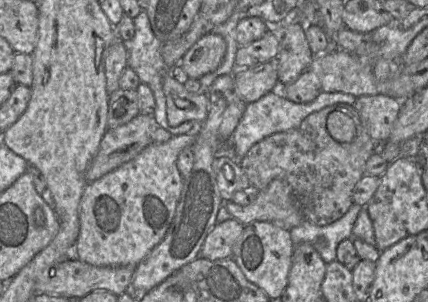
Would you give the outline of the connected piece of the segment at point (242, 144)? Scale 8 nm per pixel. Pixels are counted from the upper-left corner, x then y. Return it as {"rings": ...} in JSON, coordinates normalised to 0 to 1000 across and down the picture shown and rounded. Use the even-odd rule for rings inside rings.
{"rings":[[[652,291],[650,298],[619,311],[600,334],[577,344],[565,391],[540,447],[540,477],[549,507],[547,533],[558,543],[582,493],[624,450],[694,424],[708,394],[727,374],[780,344],[806,341],[825,351],[829,331],[829,318],[801,305],[750,301],[731,334],[720,341],[689,341],[678,334],[661,315],[659,295]]]}

